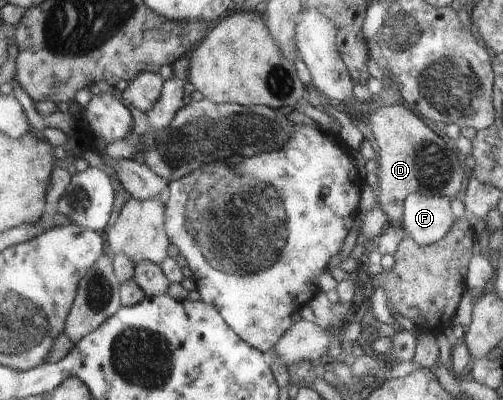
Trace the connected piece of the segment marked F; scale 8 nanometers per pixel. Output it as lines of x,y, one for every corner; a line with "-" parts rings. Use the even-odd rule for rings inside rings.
411,193
403,203
400,226
419,246
440,241
453,226
456,217
450,209
451,199

